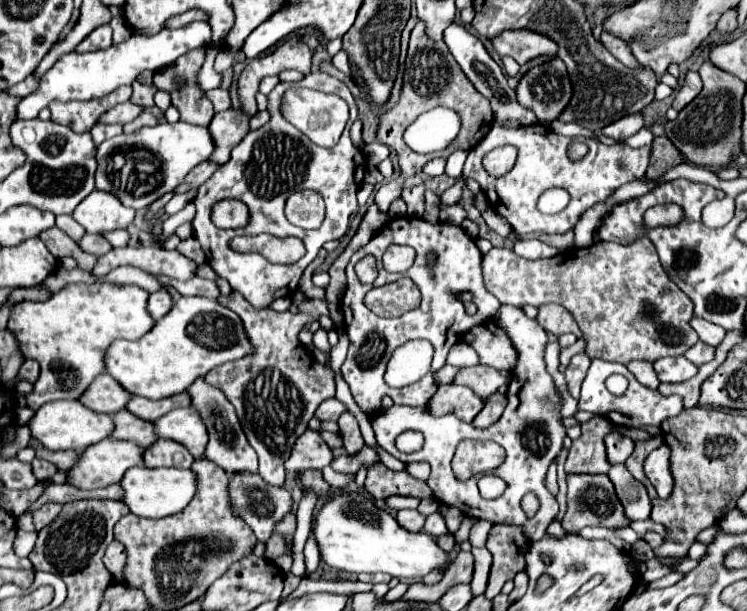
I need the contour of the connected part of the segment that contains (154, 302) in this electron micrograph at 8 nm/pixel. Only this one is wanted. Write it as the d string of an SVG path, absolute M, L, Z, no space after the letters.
M160 288L158 292L152 292L150 294L150 300L148 300L148 312L152 314L154 320L160 320L162 316L166 316L172 308L172 296L168 292L168 288Z

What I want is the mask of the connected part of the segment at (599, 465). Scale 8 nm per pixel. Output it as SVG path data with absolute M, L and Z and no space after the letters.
M592 418L582 424L582 436L572 442L566 472L576 474L606 474L610 464L604 452L604 436L610 430L610 422L600 418Z

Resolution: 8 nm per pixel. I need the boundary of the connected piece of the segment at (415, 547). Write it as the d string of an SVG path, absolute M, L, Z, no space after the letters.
M332 490L324 498L322 510L312 526L312 536L318 540L320 556L324 562L338 570L348 572L386 572L400 580L422 580L432 570L446 570L450 566L448 552L444 552L432 536L426 532L408 532L384 510L372 506L368 494L364 492L344 492Z

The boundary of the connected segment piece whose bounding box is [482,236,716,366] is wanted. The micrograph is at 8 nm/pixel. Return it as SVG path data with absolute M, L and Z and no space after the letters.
M645 236L626 246L616 242L594 242L588 248L574 248L546 260L526 260L508 248L492 248L482 258L482 268L484 286L500 300L500 304L512 304L516 308L524 308L526 304L536 308L550 302L562 304L576 318L584 340L588 342L586 354L590 358L604 358L620 364L628 364L630 360L638 358L656 362L664 356L680 356L688 348L690 350L684 356L696 366L702 366L714 358L716 348L704 344L690 326L694 316L692 302L688 296L684 296L684 292L680 292L680 288L676 288L676 284L672 284L672 280L668 280L668 274L660 266L654 244Z

